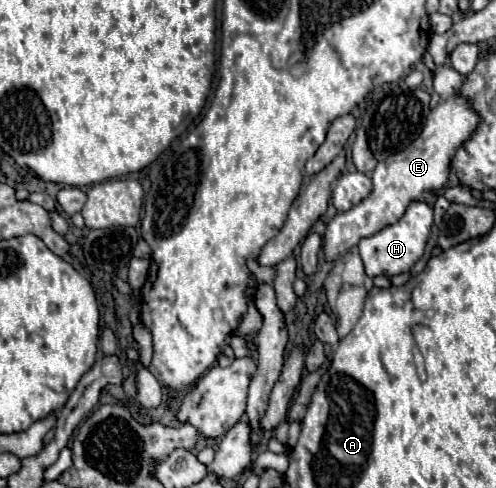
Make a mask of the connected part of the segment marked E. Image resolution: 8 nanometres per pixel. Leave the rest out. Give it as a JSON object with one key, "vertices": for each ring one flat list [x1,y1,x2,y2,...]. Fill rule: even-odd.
{"vertices":[[455,95,451,101,441,101,429,115,429,121,425,125,425,129,421,131,421,135,401,153,395,153,395,155,389,155,385,161,379,161,371,179,373,179,373,191,367,199,363,199,361,203,357,203,355,207,351,207,349,211,341,211,337,213,329,223,327,223,327,231,325,231,325,237,323,237,323,257,325,261,335,261,339,257,339,247,341,247,341,255,345,255,351,247,355,247,363,237,371,237,375,233,379,233,383,227,391,225,391,223,397,223,405,211,405,207,411,203,411,201,417,201,421,199,421,193,423,191,439,191,447,177,449,177,449,161,455,153,455,149,465,143,469,139,469,135,475,131,479,123,479,117,477,113,471,109,469,101]]}

